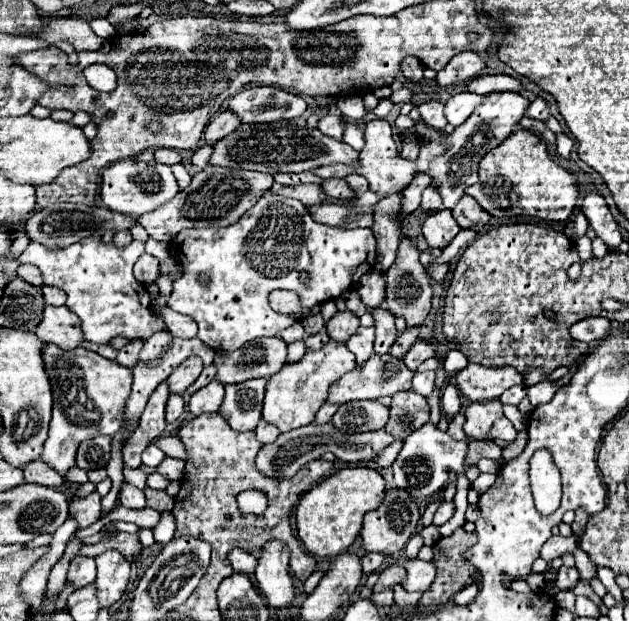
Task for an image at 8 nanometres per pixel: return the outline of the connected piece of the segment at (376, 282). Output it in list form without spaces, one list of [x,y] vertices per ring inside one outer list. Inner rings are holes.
[[[376,269],[362,275],[362,281],[358,283],[358,295],[368,309],[382,307],[386,299],[386,277],[382,273],[376,273]]]

